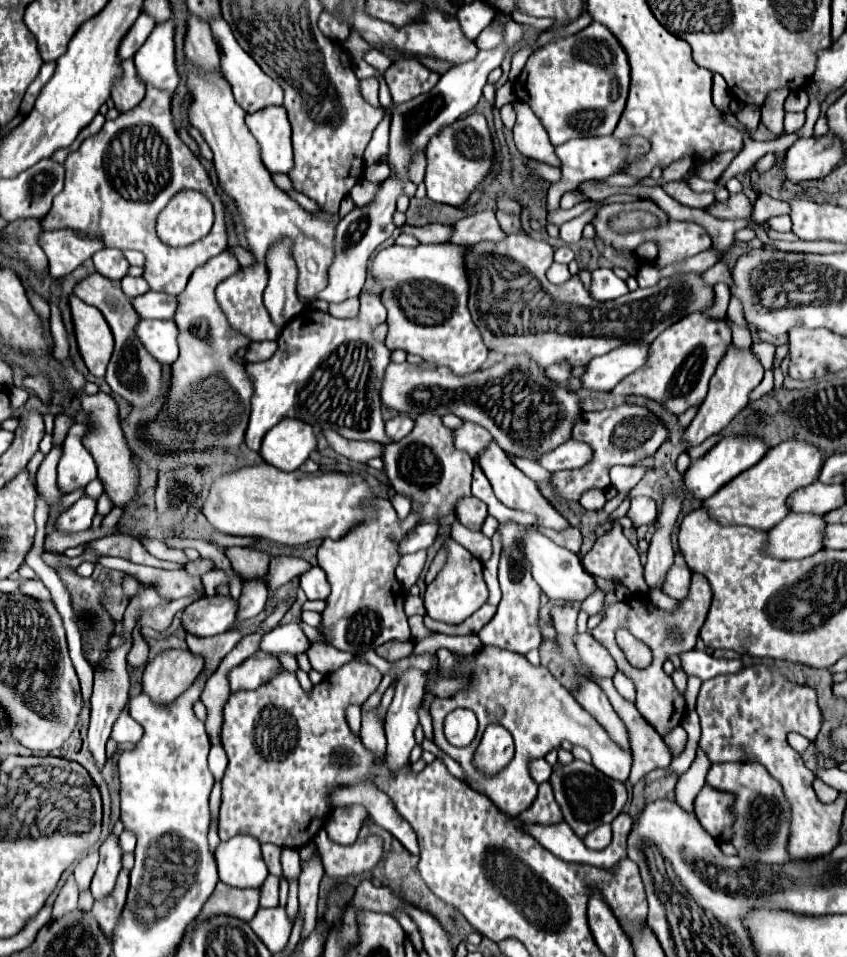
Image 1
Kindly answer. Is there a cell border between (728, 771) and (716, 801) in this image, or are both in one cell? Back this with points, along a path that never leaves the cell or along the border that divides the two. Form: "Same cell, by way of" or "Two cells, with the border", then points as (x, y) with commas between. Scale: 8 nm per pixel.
Two cells, with the border (706, 783), (717, 790), (731, 793), (734, 796), (733, 805), (730, 807), (731, 814), (734, 816), (731, 841)

